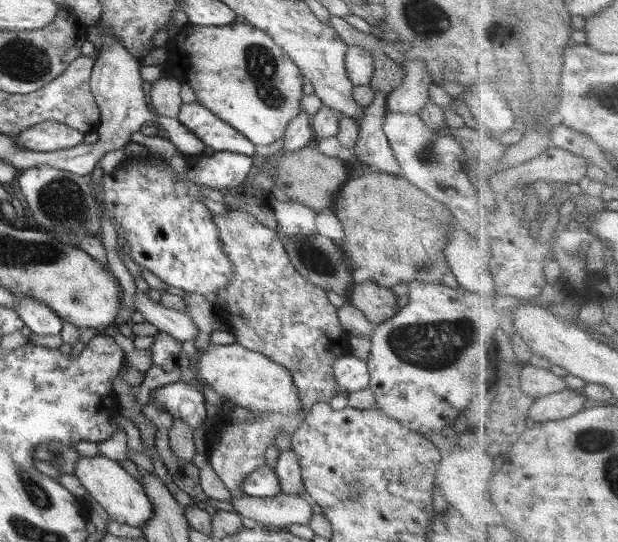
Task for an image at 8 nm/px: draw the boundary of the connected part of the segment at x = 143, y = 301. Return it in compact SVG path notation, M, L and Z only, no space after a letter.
M136 289L133 299L135 311L140 311L144 321L155 325L158 331L168 333L182 343L196 339L199 335L200 329L189 313L163 307L139 289Z

